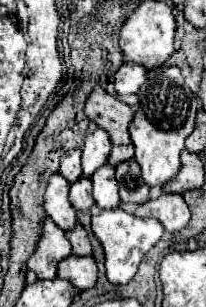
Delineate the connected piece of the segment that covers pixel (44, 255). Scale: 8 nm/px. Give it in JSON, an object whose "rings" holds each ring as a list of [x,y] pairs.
{"rings":[[[44,217],[42,235],[26,265],[38,275],[38,279],[54,279],[58,271],[58,261],[62,261],[70,253],[72,247],[66,239],[66,233],[58,229],[54,221],[50,221],[50,217]]]}

